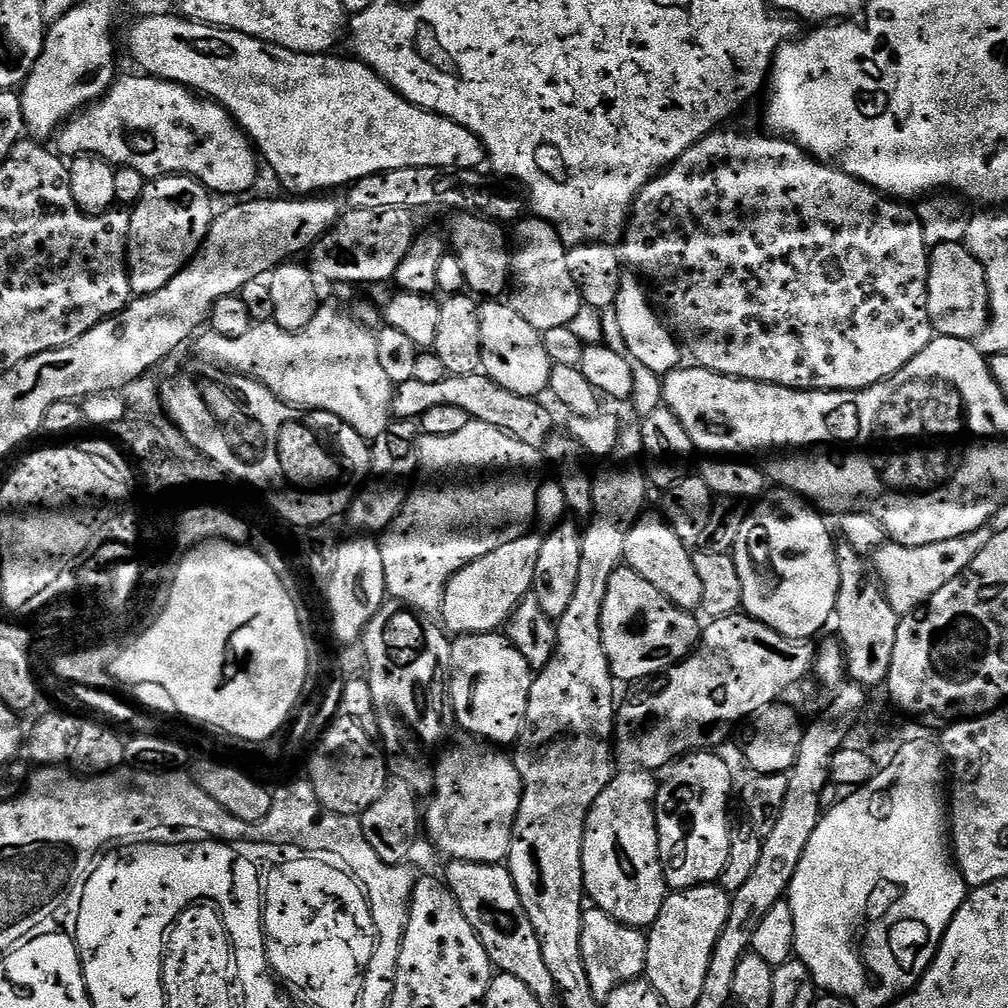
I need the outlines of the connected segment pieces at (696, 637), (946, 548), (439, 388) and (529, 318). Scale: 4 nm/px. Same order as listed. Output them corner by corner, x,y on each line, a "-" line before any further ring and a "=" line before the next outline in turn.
619,568
614,578
610,578
610,586
606,586
606,602
602,602
600,619
604,653
613,677
617,681
659,677
687,660
702,636
696,618
693,613
674,606
632,568
=
885,542
874,553
874,571
896,613
907,614
924,607
930,597
946,586
946,582
958,578
974,555
973,549
966,545
964,542
934,542
930,546
902,546
=
479,371
474,374
448,376
442,382
419,382
418,379
411,378
397,385
393,389
392,415
395,419
416,420
433,406
457,406
466,410
469,418
486,422
486,426
498,426
498,430
511,432
522,442
526,442
526,446
540,450
549,443
548,435
552,432
552,416
539,404
540,402
535,396
514,394
514,390
498,386
498,382
=
524,218
515,225
512,254
512,279
510,281
510,303
530,326
543,334
546,330
569,327
571,320
582,307
580,291
570,278
566,266
568,248
560,240
555,227
547,220

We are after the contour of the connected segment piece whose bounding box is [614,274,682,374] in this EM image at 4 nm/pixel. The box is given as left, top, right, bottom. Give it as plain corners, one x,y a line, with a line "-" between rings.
624,275
614,309
616,324
620,327
620,336
624,339
625,346
623,345
623,347
626,349
627,355
641,369
644,367
649,368
652,372
667,374
674,371
681,363
682,348
672,329
668,327
667,323
662,319
661,313
654,307
646,288
646,293
644,293
643,287
645,288
645,285
642,283
639,275

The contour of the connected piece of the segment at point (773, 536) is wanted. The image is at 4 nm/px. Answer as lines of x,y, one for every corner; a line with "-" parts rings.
788,499
792,500
772,505
761,503
761,508
757,512
755,509
748,517
746,535
736,543
734,559
738,566
738,578
742,578
742,608
753,620
770,626
770,630
786,638
812,640
827,624
829,627
835,617
840,564
836,561
834,539
824,529
825,517
803,499

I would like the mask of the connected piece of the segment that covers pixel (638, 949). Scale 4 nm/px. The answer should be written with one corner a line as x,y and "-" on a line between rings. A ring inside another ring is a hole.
595,906
585,911
582,922
582,958
586,962
586,978
590,978
590,990
594,990
596,1000
607,1000
611,992
618,990
618,986
644,976
647,945
648,937
641,929
619,924
610,918
610,914

